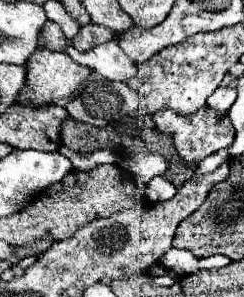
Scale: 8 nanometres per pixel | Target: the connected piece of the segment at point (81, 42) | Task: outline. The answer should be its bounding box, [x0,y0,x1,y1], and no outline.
[72,23,116,51]

